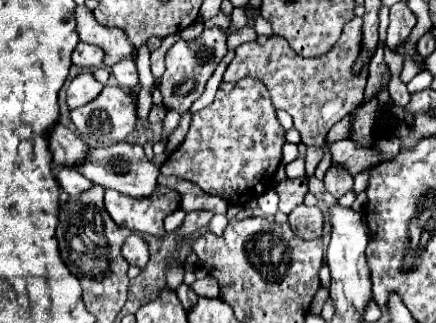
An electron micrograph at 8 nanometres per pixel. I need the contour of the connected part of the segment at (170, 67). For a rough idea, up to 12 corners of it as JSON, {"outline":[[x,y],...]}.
{"outline":[[204,28],[166,52],[164,106],[188,112],[218,62],[226,32]]}

